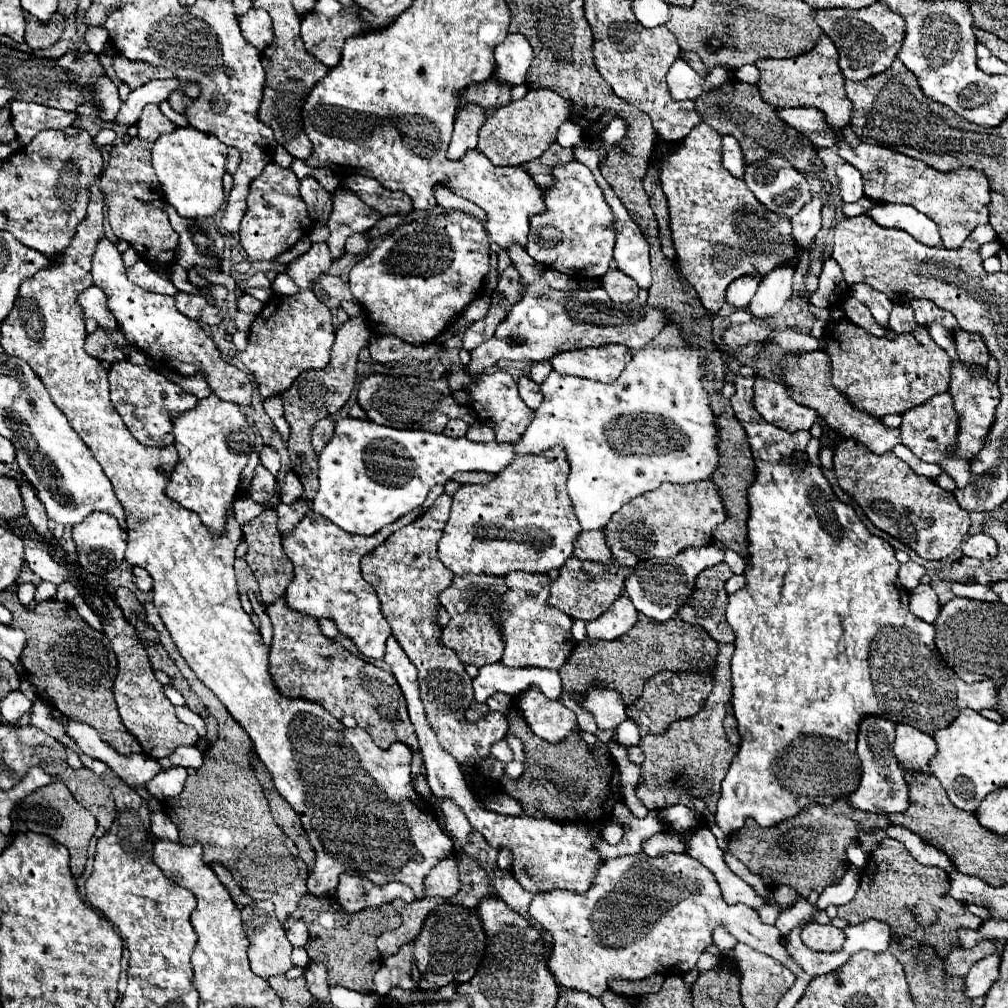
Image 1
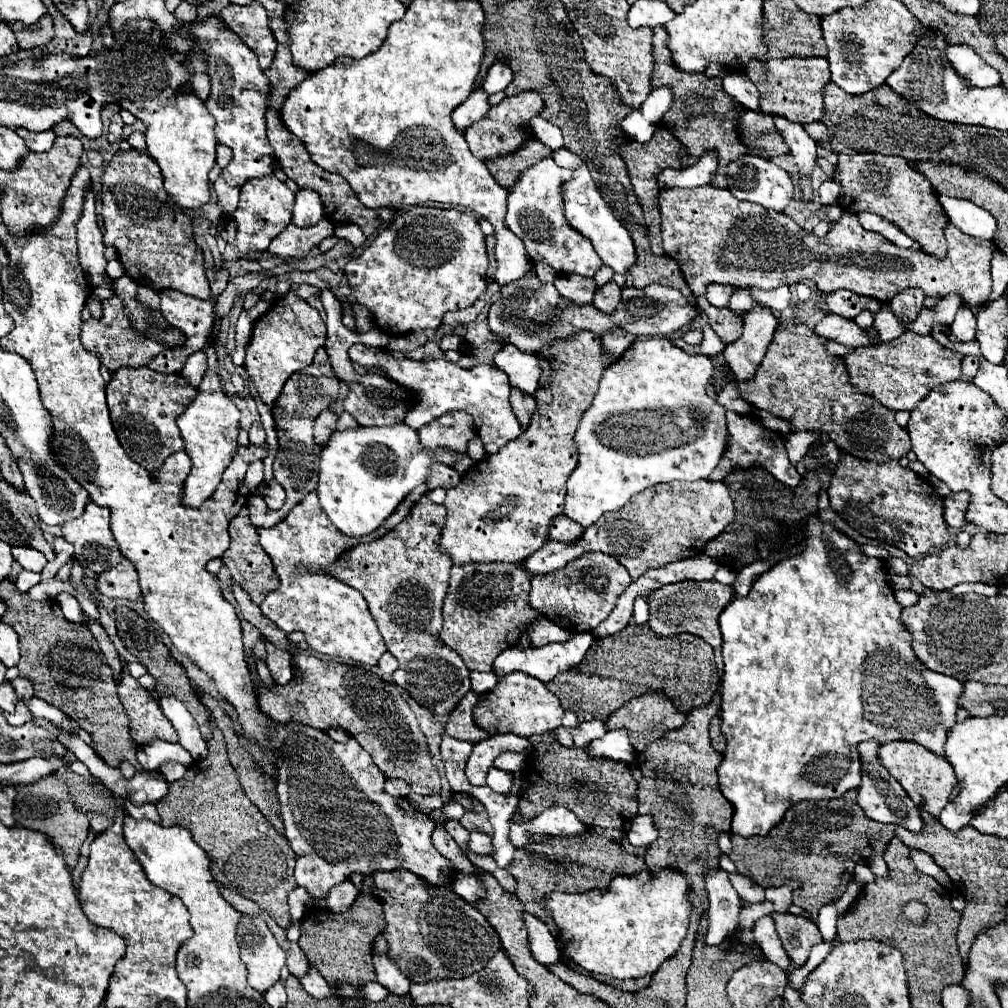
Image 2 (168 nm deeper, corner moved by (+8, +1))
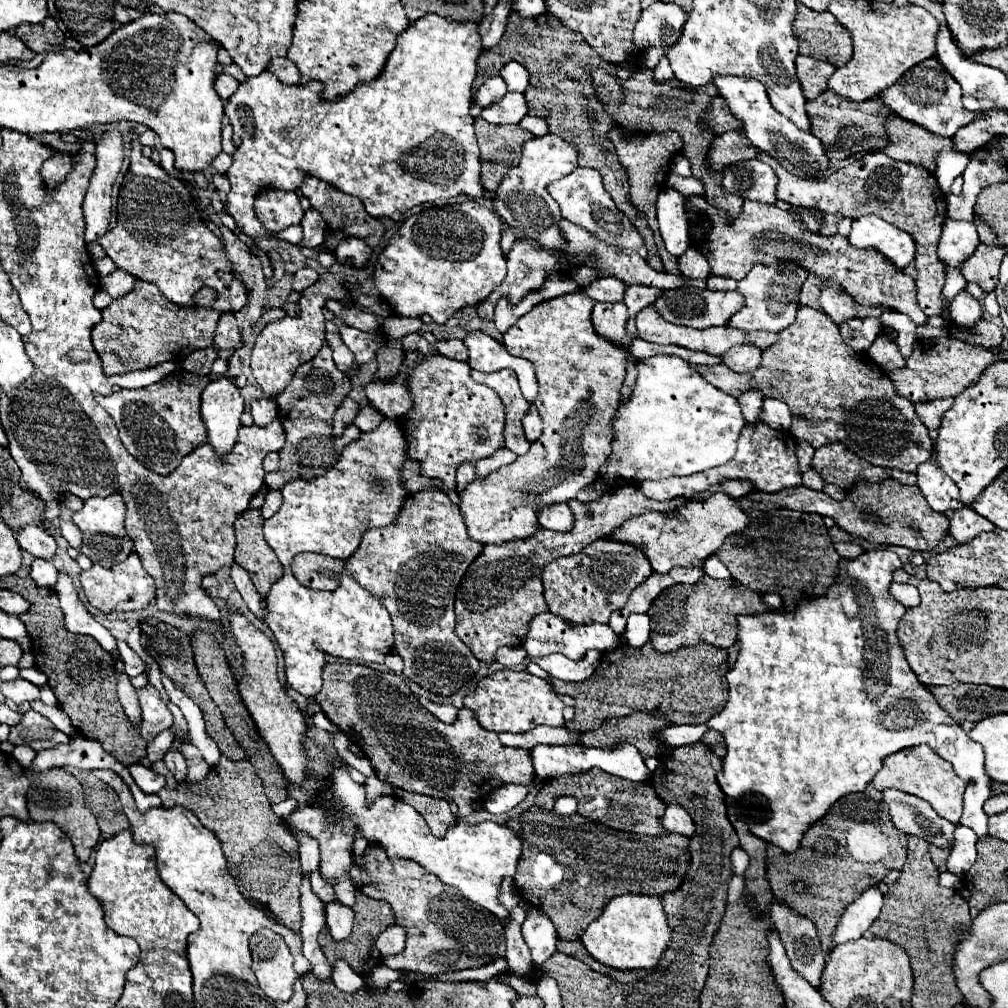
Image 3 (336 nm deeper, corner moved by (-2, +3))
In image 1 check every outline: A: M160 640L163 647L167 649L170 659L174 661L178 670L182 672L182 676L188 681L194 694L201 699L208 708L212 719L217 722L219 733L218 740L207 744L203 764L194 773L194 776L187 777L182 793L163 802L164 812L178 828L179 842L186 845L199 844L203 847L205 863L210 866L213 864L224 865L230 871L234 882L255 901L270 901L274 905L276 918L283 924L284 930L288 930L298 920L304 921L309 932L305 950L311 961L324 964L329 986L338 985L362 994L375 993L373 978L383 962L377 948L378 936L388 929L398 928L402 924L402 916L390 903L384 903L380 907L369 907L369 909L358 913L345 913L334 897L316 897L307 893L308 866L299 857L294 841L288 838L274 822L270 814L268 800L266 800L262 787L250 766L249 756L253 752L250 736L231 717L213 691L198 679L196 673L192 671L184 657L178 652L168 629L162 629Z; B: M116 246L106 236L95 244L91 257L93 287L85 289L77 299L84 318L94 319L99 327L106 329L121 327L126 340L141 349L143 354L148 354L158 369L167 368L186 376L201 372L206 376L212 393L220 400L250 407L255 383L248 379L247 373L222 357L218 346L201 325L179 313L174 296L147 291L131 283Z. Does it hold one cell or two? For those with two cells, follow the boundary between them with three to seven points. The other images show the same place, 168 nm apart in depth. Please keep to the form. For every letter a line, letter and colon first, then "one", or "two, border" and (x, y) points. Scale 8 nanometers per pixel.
A: two, border (306, 891), (291, 915), (282, 923)
B: two, border (93, 287), (98, 287), (106, 295), (106, 304), (117, 325)

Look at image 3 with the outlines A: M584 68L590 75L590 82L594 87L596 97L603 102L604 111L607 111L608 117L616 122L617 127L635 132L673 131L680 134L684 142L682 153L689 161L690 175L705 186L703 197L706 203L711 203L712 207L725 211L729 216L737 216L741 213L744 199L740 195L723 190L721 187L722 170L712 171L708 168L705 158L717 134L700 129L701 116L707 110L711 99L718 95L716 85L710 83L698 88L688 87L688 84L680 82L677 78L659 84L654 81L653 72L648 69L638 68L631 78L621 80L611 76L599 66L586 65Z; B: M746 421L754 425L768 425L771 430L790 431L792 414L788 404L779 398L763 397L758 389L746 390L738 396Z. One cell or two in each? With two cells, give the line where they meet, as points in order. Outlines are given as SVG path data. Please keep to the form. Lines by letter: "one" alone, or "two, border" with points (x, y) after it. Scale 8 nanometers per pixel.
A: one
B: two, border (763, 397), (760, 413), (750, 423)

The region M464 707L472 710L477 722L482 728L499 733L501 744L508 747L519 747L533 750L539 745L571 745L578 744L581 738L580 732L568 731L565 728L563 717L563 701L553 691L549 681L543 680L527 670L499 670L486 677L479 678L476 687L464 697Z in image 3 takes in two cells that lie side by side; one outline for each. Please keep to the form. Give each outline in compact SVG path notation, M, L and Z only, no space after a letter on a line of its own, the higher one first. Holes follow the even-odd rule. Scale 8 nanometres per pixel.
M499 670L486 677L479 678L476 687L464 697L464 707L472 710L476 715L477 722L482 728L496 733L502 732L527 732L536 727L565 727L563 717L563 701L553 691L553 686L549 681L543 680L527 670Z
M536 727L527 732L499 733L501 744L508 747L519 747L533 750L539 745L571 745L578 744L580 732L568 731L565 727Z

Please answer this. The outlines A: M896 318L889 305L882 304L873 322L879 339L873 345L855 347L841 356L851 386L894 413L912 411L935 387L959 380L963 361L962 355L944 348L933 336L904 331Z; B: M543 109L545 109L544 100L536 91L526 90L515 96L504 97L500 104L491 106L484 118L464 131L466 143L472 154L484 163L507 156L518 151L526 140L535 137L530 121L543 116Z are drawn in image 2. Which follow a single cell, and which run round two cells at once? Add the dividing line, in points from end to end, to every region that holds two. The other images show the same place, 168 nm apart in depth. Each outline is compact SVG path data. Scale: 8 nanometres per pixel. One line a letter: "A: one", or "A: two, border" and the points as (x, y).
A: two, border (905, 331), (889, 340), (878, 341)
B: one

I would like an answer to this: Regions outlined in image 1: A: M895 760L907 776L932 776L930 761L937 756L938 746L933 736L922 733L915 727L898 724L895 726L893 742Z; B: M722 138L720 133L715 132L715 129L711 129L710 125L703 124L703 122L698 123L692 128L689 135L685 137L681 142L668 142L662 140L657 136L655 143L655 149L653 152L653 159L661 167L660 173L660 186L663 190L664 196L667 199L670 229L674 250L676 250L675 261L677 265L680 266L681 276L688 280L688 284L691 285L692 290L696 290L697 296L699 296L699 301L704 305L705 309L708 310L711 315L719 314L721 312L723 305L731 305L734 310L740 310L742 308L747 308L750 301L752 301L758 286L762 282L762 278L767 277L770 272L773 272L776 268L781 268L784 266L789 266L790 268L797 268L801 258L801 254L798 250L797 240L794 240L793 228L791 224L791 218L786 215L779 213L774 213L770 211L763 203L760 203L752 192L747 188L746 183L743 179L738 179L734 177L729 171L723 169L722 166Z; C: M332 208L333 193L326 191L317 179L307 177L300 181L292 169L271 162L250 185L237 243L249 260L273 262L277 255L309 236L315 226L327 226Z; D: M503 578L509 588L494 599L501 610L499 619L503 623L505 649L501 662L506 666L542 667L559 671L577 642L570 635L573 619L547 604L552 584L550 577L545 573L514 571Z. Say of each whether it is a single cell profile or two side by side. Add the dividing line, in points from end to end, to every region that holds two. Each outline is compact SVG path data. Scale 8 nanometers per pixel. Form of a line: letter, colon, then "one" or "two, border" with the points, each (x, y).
A: one
B: two, border (761, 278), (758, 275), (738, 276), (725, 289), (723, 294), (725, 303)
C: two, border (301, 181), (298, 188), (299, 194), (307, 209), (308, 216), (315, 225)
D: one

